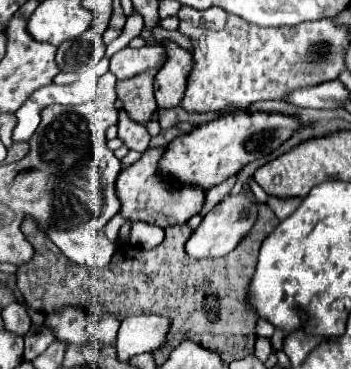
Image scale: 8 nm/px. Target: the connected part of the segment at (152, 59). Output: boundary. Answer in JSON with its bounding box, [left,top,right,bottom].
[111,43,167,81]

